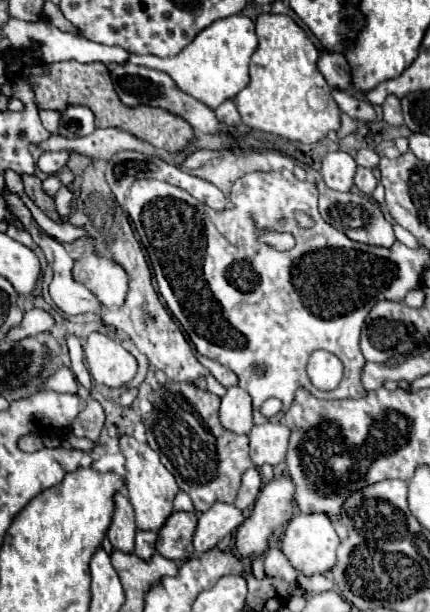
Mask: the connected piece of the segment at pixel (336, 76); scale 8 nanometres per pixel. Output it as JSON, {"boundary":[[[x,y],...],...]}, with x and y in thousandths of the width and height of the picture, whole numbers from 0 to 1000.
{"boundary":[[[751,85],[737,101],[742,118],[756,124],[770,144],[807,147],[816,134],[816,111],[793,85]]]}

